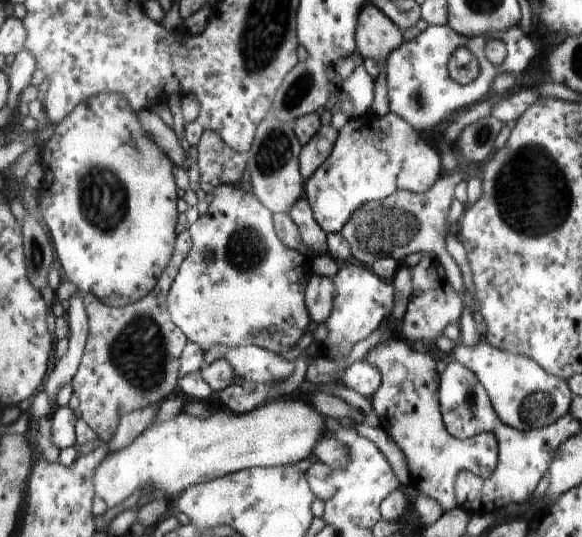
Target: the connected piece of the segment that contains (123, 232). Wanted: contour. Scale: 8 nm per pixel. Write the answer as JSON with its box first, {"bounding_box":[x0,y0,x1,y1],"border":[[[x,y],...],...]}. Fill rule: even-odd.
{"bounding_box":[36,93,180,309],"border":[[[100,93],[98,97],[90,97],[88,101],[78,105],[58,127],[54,127],[54,135],[48,141],[38,143],[40,161],[44,165],[44,179],[42,179],[40,189],[36,189],[38,199],[40,199],[38,211],[40,211],[40,219],[44,221],[48,233],[52,237],[52,243],[56,247],[56,257],[58,257],[62,269],[66,271],[68,281],[72,281],[80,293],[84,293],[84,295],[92,293],[116,309],[124,309],[128,305],[134,305],[134,303],[146,299],[158,287],[162,275],[166,273],[168,265],[172,263],[172,257],[174,257],[176,245],[178,245],[178,237],[180,237],[180,233],[176,231],[176,225],[178,225],[178,185],[176,185],[176,177],[174,177],[176,163],[172,161],[172,157],[166,155],[162,145],[154,139],[154,135],[142,127],[140,119],[142,119],[142,113],[134,111],[134,107],[126,95]]]}

